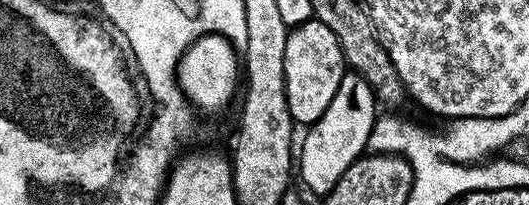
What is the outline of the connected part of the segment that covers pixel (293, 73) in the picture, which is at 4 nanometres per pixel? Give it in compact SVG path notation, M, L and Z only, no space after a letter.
M307 18L301 26L293 26L288 34L286 51L284 53L284 78L285 95L287 96L288 110L294 123L302 126L310 126L322 118L323 112L327 110L327 105L335 98L339 90L339 84L347 72L342 48L331 28L314 18Z

